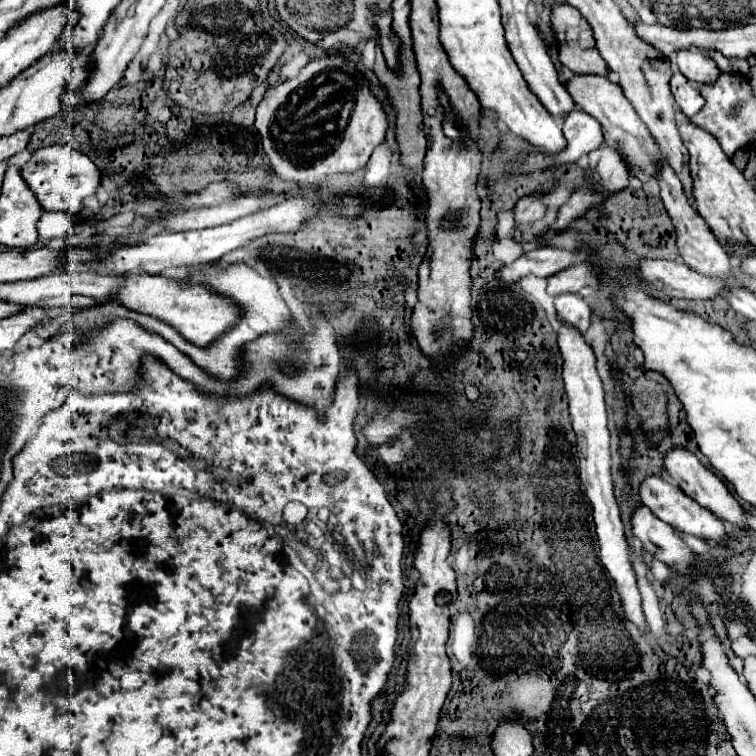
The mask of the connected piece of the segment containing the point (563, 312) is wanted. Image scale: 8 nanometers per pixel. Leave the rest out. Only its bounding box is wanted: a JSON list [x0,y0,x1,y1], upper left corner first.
[555,294,591,336]

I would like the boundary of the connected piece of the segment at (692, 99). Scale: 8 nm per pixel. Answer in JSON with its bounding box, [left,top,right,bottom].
[671,70,705,118]

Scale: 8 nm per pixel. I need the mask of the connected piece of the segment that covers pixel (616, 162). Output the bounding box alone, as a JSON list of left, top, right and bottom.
[589,146,629,194]

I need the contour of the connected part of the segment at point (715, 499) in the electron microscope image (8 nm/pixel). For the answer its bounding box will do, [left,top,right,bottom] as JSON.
[663,446,749,528]

